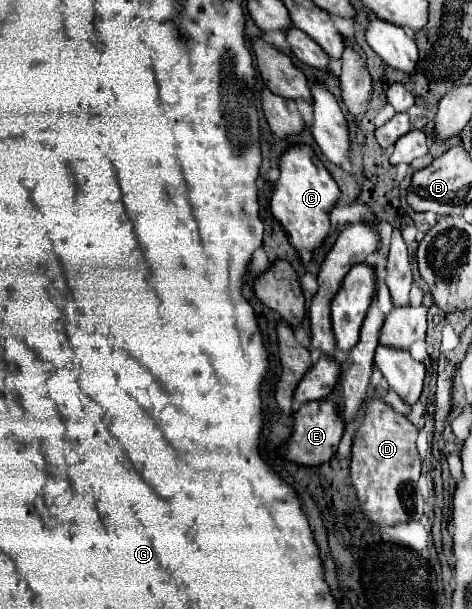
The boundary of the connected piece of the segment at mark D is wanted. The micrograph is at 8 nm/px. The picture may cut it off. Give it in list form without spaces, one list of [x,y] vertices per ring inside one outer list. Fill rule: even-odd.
[[[369,401],[361,427],[353,437],[353,455],[351,455],[351,485],[357,493],[359,507],[369,523],[391,527],[397,523],[419,521],[425,515],[425,499],[417,489],[417,479],[421,473],[421,457],[417,451],[417,435],[419,429],[401,413],[393,411],[389,405],[381,401]]]

